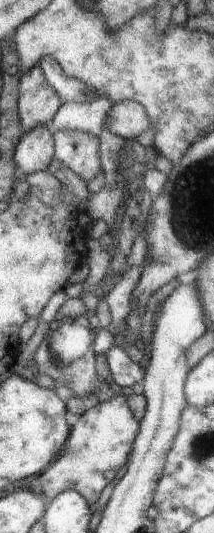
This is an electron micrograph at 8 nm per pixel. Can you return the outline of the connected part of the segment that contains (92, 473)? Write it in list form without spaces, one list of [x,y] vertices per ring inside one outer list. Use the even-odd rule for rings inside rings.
[[[116,395],[108,402],[98,404],[90,410],[84,412],[78,419],[75,426],[71,427],[70,435],[65,443],[64,451],[59,454],[56,462],[52,463],[38,478],[38,483],[42,487],[44,498],[50,502],[66,490],[76,490],[82,494],[84,500],[91,506],[100,498],[100,494],[108,484],[110,484],[118,471],[128,462],[128,456],[132,451],[134,438],[139,430],[139,421],[134,418],[127,404],[124,395]]]

